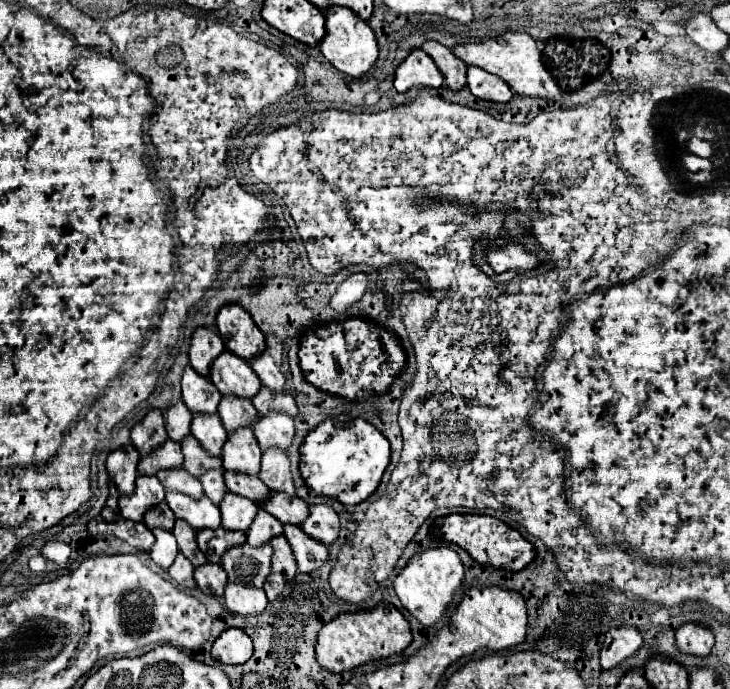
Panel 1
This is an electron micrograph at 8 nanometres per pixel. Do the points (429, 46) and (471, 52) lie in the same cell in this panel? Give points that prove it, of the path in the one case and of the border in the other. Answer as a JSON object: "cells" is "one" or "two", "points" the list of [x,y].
{"cells":"two","points":[[452,48],[452,52],[459,59],[461,59],[461,61],[464,61],[467,65]]}

